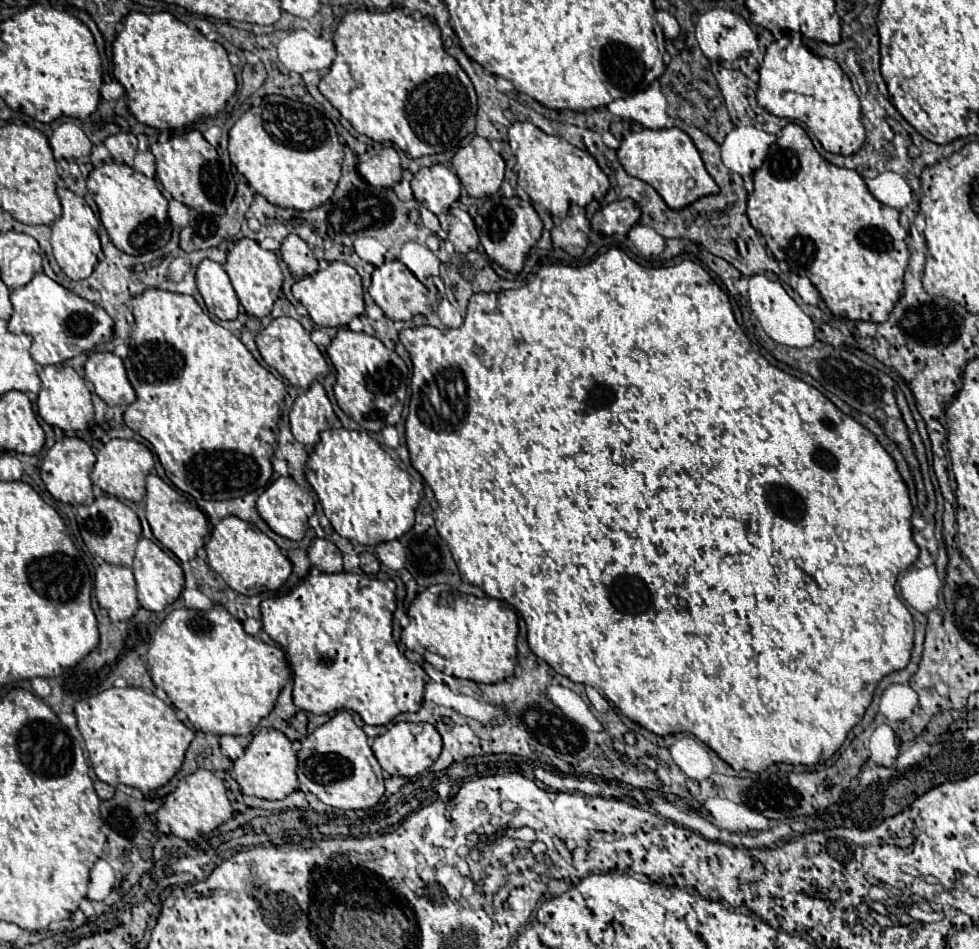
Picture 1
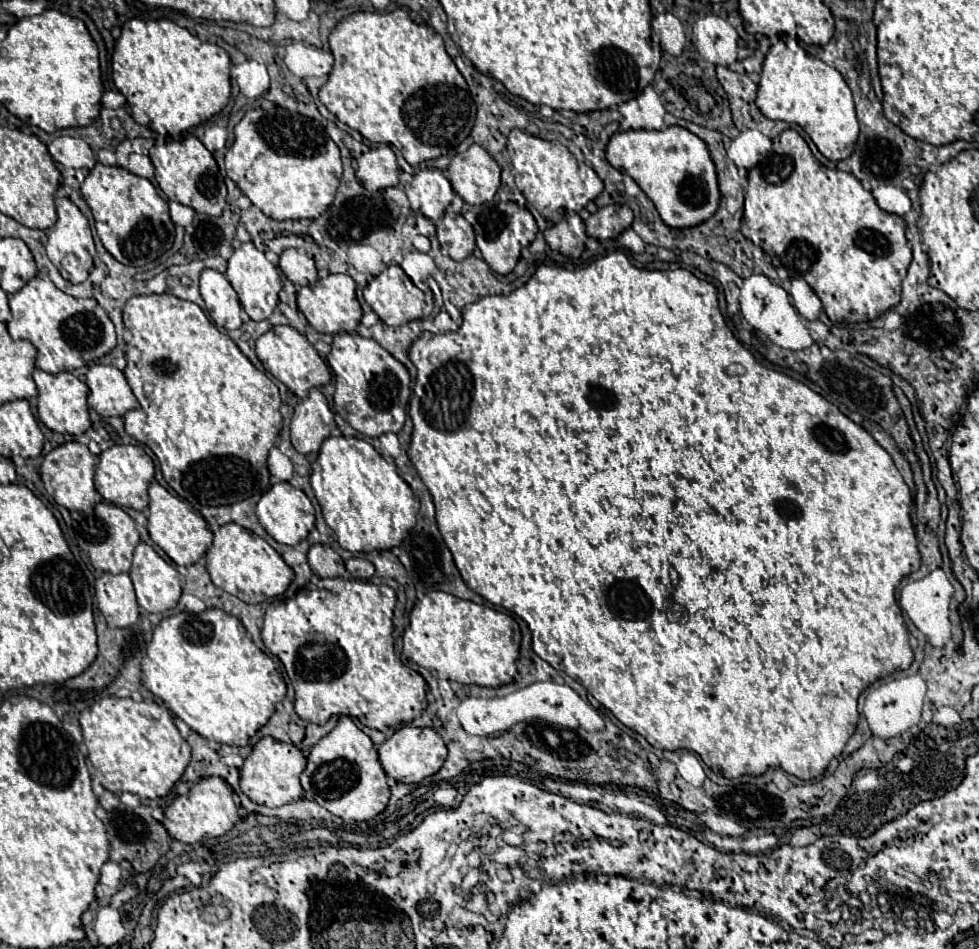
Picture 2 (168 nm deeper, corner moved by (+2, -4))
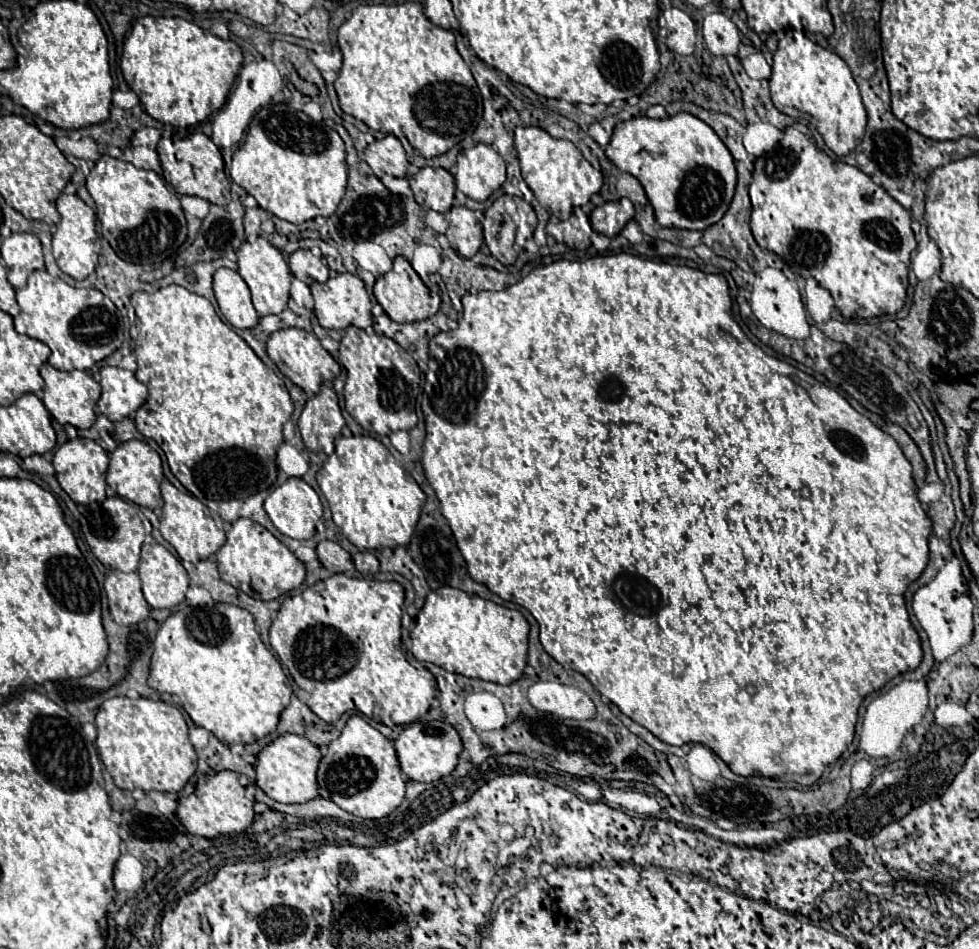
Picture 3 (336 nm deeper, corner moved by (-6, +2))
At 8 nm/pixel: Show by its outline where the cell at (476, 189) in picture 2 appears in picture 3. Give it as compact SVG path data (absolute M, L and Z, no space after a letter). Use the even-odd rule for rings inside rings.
M477 143L457 155L457 189L475 201L489 199L505 183L505 161L487 143Z

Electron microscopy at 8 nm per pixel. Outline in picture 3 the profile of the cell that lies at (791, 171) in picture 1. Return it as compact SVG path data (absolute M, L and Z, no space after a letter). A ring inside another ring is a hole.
M793 123L789 125L785 131L783 131L783 139L779 141L779 145L771 151L767 151L765 155L757 157L755 161L755 171L753 171L753 183L751 183L751 189L749 189L749 195L751 195L751 203L753 203L753 211L751 211L751 231L753 231L753 237L755 241L777 253L789 267L793 273L799 273L801 277L813 277L821 287L829 289L829 293L833 295L835 299L835 307L841 311L841 315L845 319L869 319L869 317L879 317L879 315L885 315L885 313L897 313L903 303L905 303L905 297L907 297L907 275L909 275L909 265L911 265L911 253L913 249L917 247L917 241L915 241L915 235L913 235L913 229L911 229L911 213L907 209L903 209L883 187L875 185L871 181L869 175L865 175L859 167L853 167L853 165L847 165L847 163L841 163L841 161L833 161L827 153L823 153L817 143L815 143L815 137L813 133L809 131L807 125L803 123Z

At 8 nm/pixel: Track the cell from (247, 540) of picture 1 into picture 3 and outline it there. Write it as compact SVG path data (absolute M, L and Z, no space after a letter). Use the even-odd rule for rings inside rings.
M237 519L229 525L227 541L217 551L217 567L225 583L263 601L277 599L305 581L305 565L273 533L251 519Z

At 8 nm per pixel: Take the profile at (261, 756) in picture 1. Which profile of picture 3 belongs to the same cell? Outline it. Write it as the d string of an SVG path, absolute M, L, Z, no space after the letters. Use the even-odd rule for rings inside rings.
M279 735L275 737L267 747L261 749L257 755L255 771L257 771L257 787L263 789L263 793L279 803L305 803L317 797L317 765L321 761L319 747L307 741L299 735Z

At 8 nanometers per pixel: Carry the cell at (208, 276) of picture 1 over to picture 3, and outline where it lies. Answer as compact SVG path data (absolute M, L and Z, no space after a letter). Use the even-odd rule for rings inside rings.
M221 267L213 275L213 291L225 319L237 329L251 329L257 325L259 315L251 303L249 287L233 269Z

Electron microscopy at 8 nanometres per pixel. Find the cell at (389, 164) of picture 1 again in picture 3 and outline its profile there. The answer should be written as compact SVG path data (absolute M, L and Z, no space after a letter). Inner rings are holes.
M387 135L385 139L377 139L363 151L363 159L369 161L371 171L381 179L383 175L393 177L405 177L407 175L407 155L401 145L401 141L393 135Z

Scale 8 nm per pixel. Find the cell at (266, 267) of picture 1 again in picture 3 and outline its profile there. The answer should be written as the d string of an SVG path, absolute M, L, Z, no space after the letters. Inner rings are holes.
M257 237L253 243L243 241L241 247L237 249L237 257L239 257L239 269L237 271L251 289L251 297L253 297L253 305L255 305L257 313L259 315L279 315L287 307L289 285L293 279L289 265L285 263L279 249L275 249L263 237Z

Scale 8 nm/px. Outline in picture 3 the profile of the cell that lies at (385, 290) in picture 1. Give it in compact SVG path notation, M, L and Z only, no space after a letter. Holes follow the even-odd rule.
M397 257L393 261L393 269L385 275L381 275L373 287L373 295L377 303L383 307L383 311L397 323L409 323L409 321L421 321L434 316L440 309L441 298L432 297L432 291L421 281L421 277L415 273L411 263L403 257Z

